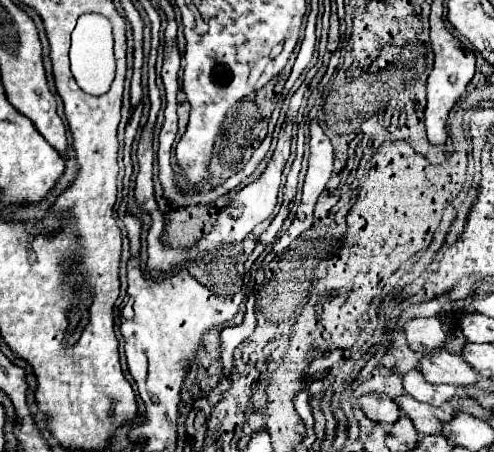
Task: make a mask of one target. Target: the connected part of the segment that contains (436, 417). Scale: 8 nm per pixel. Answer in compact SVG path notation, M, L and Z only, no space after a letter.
M401 395L395 399L395 403L399 405L399 409L413 421L415 429L421 435L435 435L441 433L441 423L447 423L453 415L453 409L447 405L445 409L427 405L427 403L419 403L415 401L411 395Z

